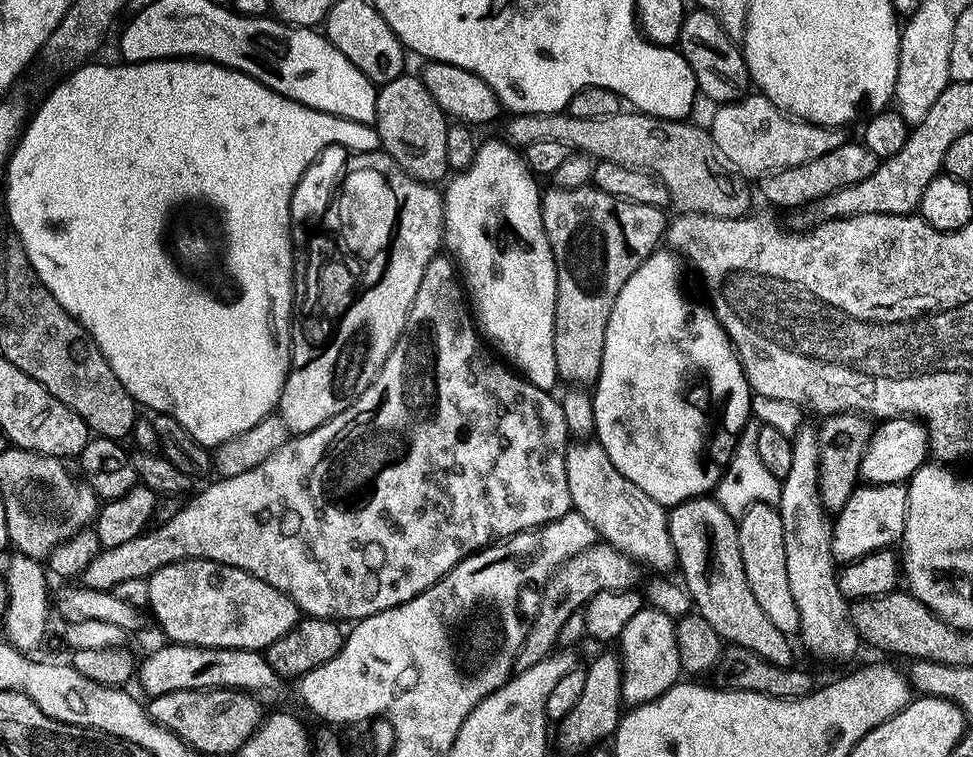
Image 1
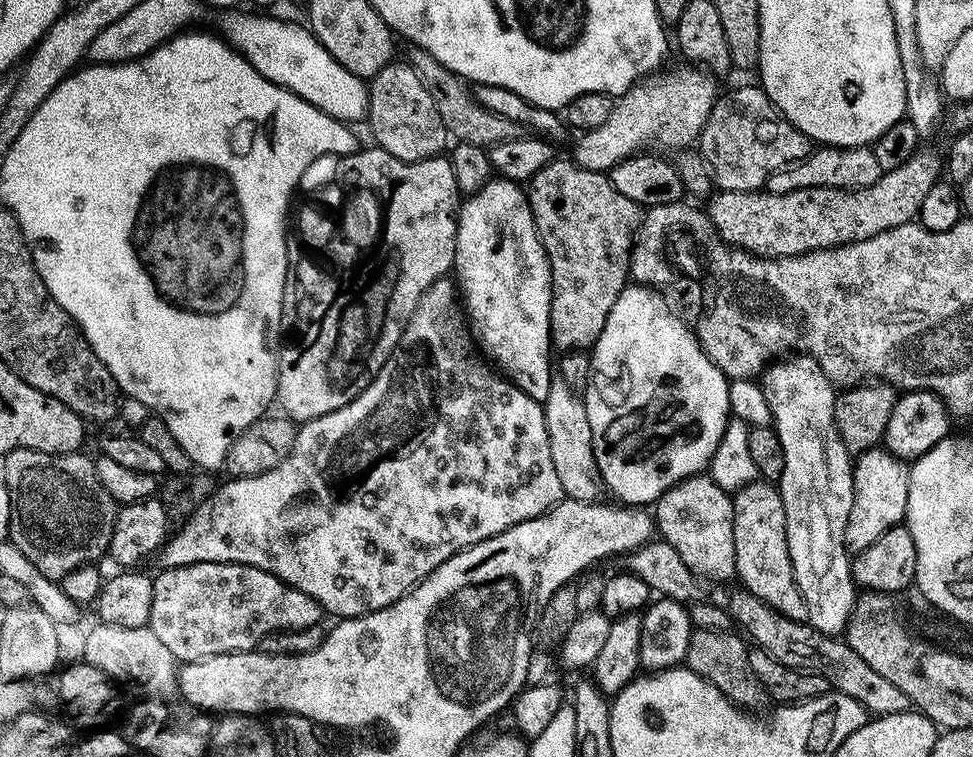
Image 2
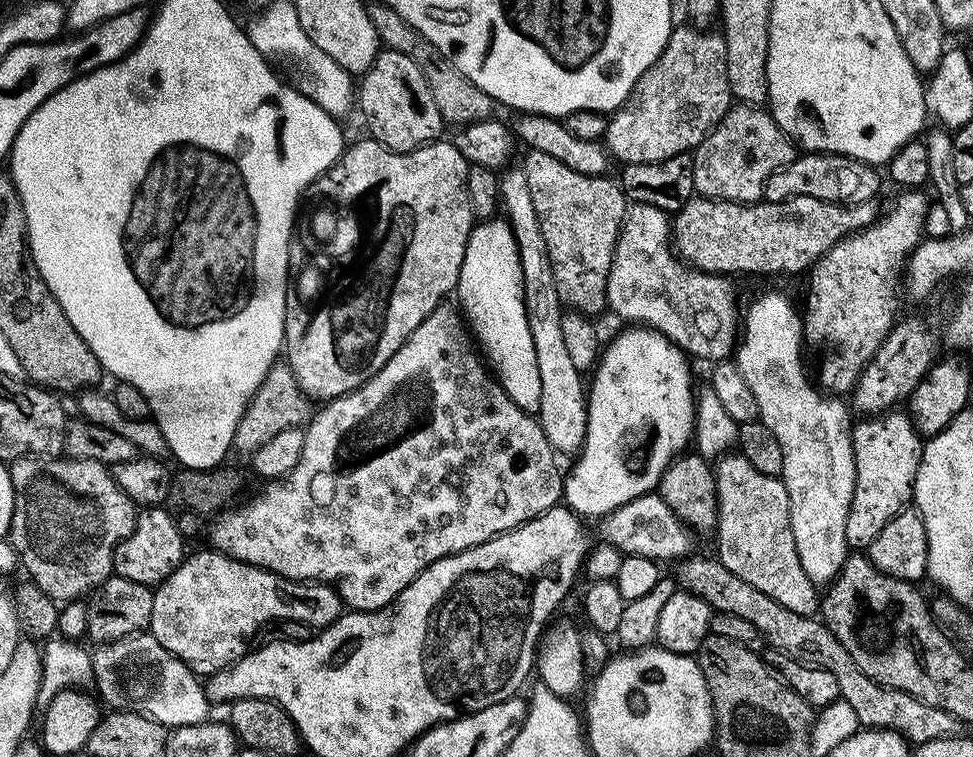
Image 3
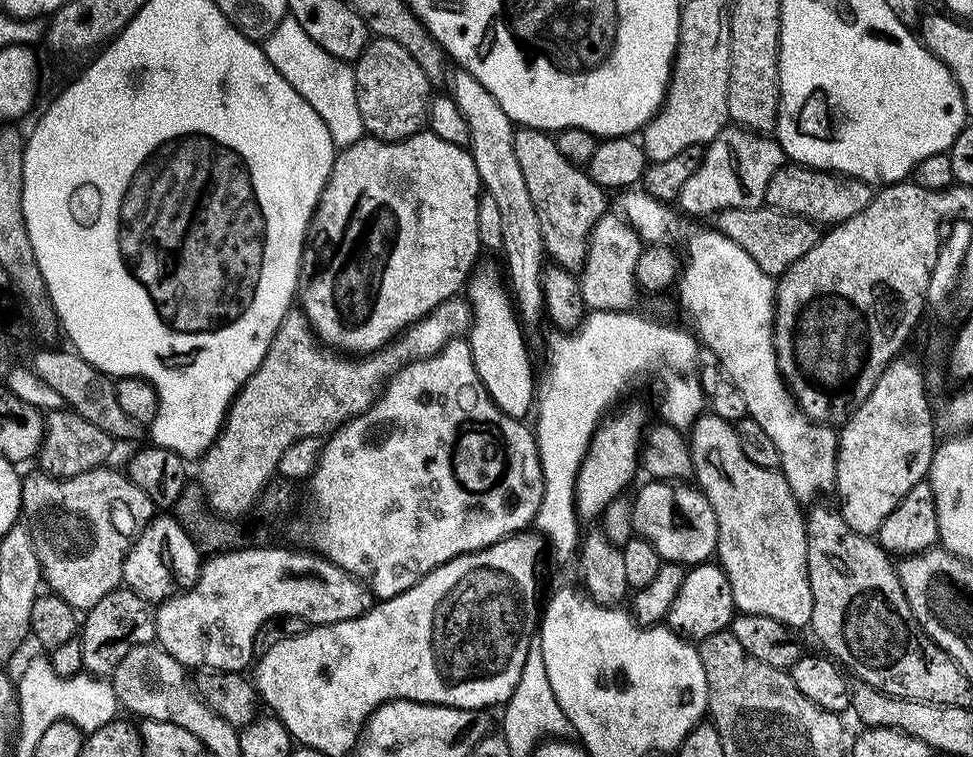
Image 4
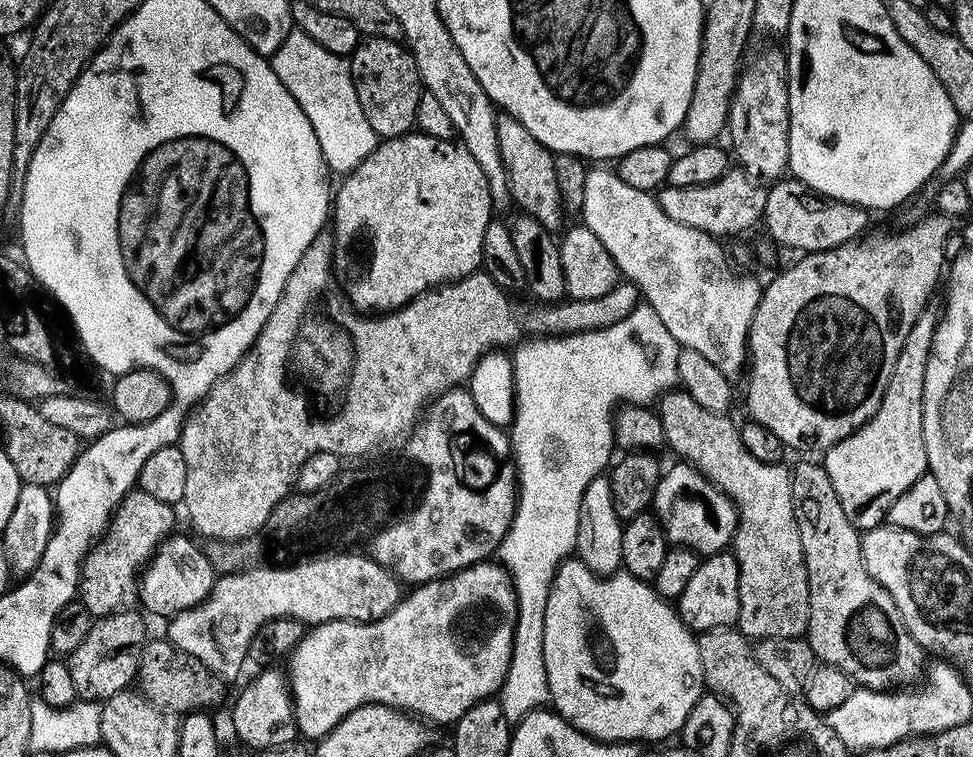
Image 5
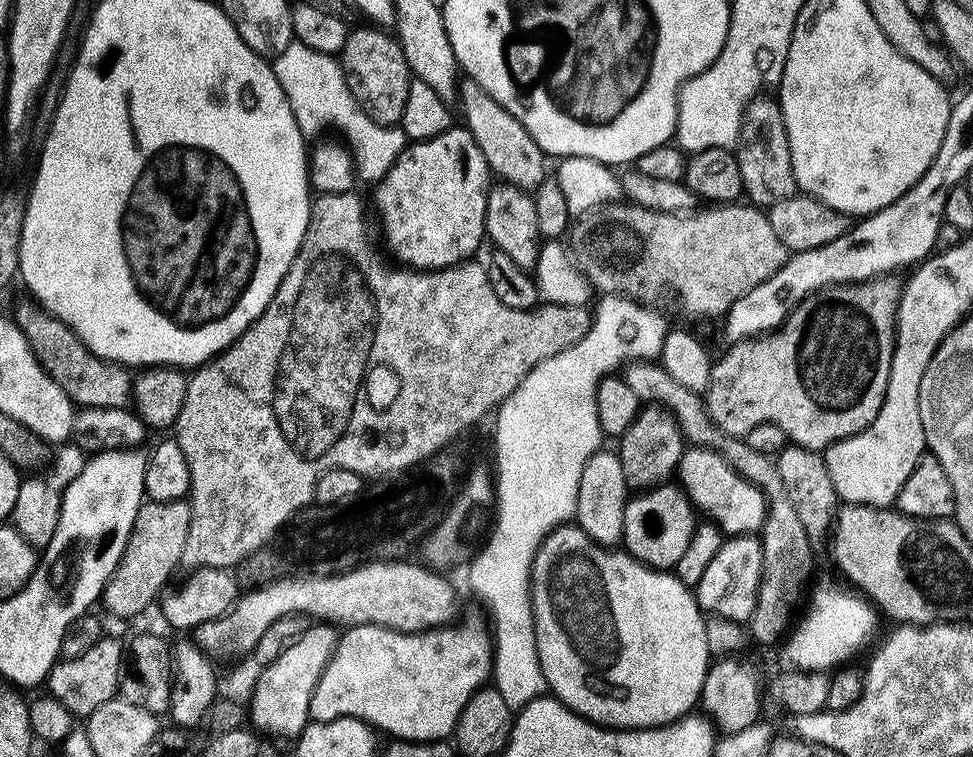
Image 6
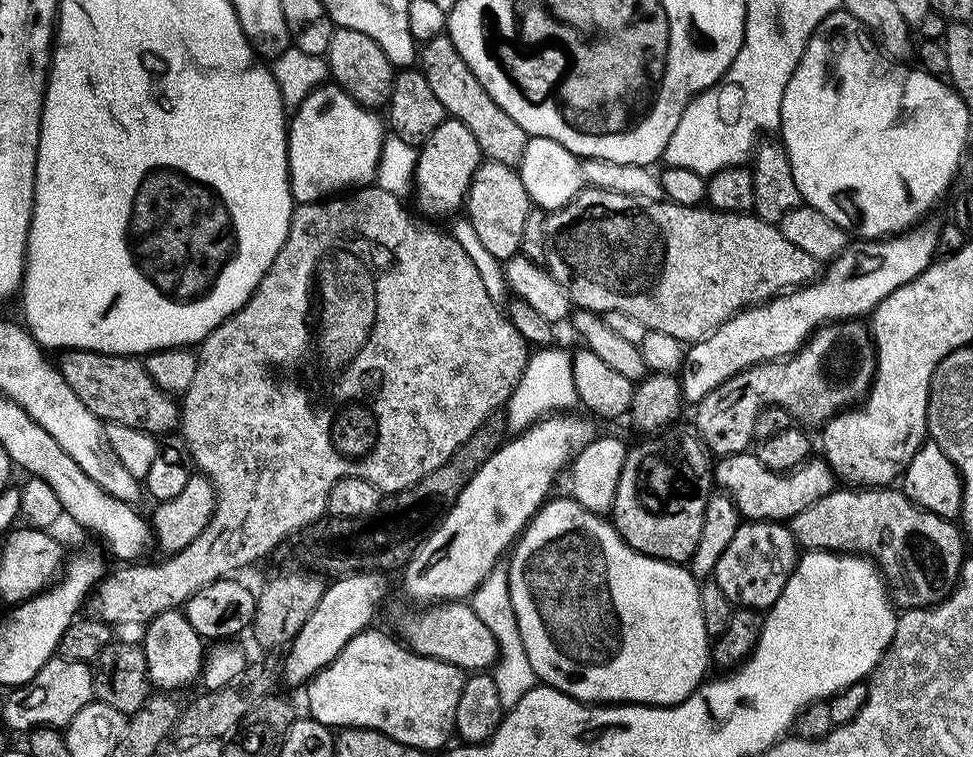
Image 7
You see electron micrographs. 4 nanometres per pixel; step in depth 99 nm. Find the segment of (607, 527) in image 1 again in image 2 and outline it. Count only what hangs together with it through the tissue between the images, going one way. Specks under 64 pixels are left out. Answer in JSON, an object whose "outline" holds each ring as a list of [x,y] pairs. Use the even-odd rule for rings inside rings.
{"outline":[[[553,379],[550,394],[543,400],[546,428],[550,434],[550,454],[558,482],[562,482],[565,497],[570,500],[595,501],[602,492],[600,472],[596,469],[596,455],[592,445],[590,418],[586,418],[583,399],[566,384],[564,379]]]}

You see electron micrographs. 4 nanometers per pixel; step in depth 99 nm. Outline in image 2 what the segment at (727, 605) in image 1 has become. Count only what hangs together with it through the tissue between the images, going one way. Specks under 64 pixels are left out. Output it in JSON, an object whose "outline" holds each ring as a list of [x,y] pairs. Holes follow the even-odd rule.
{"outline":[[[710,475],[691,476],[663,492],[654,505],[654,524],[662,539],[678,550],[678,558],[690,566],[690,570],[701,581],[728,580],[736,576],[736,559],[734,558],[734,506],[732,496],[714,482]]]}

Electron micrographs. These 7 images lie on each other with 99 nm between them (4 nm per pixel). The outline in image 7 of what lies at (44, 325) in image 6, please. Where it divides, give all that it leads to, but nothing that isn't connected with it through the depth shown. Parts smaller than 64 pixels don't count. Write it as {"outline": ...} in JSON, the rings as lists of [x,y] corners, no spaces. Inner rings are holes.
{"outline":[[[69,348],[59,353],[58,367],[66,386],[78,394],[78,402],[102,422],[121,424],[153,434],[168,434],[179,425],[177,401],[160,389],[146,374],[143,359],[115,356],[109,352],[91,352],[85,348]]]}

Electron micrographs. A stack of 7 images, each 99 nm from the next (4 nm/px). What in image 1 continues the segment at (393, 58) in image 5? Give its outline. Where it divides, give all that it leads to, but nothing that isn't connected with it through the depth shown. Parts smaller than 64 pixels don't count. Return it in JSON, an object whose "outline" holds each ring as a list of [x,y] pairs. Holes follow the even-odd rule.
{"outline":[[[405,74],[394,82],[379,85],[376,94],[376,133],[380,135],[380,147],[387,152],[399,171],[421,180],[423,184],[435,185],[443,181],[450,169],[446,158],[446,134],[449,117],[430,98],[423,79],[419,75]]]}

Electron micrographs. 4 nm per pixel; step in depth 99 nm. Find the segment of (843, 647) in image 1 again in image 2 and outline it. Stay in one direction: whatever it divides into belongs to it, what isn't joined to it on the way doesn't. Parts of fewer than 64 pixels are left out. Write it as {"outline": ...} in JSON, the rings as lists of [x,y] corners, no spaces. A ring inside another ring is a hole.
{"outline":[[[789,356],[792,356],[789,360],[781,359],[773,363],[762,376],[762,387],[772,411],[772,424],[782,442],[782,454],[786,454],[786,470],[782,470],[782,478],[778,481],[782,506],[786,510],[786,542],[790,550],[790,562],[794,566],[794,578],[806,602],[807,623],[822,634],[839,637],[847,629],[858,595],[857,586],[852,580],[850,553],[844,544],[846,522],[850,518],[850,506],[856,493],[852,489],[854,456],[836,429],[834,410],[838,392],[832,381],[826,378],[813,356]]]}

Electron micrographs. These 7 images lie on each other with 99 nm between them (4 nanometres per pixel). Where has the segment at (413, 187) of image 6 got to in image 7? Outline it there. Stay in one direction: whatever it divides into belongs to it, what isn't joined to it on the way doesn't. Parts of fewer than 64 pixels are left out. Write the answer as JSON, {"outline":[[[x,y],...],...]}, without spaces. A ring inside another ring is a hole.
{"outline":[[[445,118],[442,126],[430,134],[430,138],[419,149],[416,158],[414,196],[432,216],[448,216],[465,207],[468,189],[472,187],[472,176],[482,163],[482,153],[474,134],[466,130],[462,122]]]}

